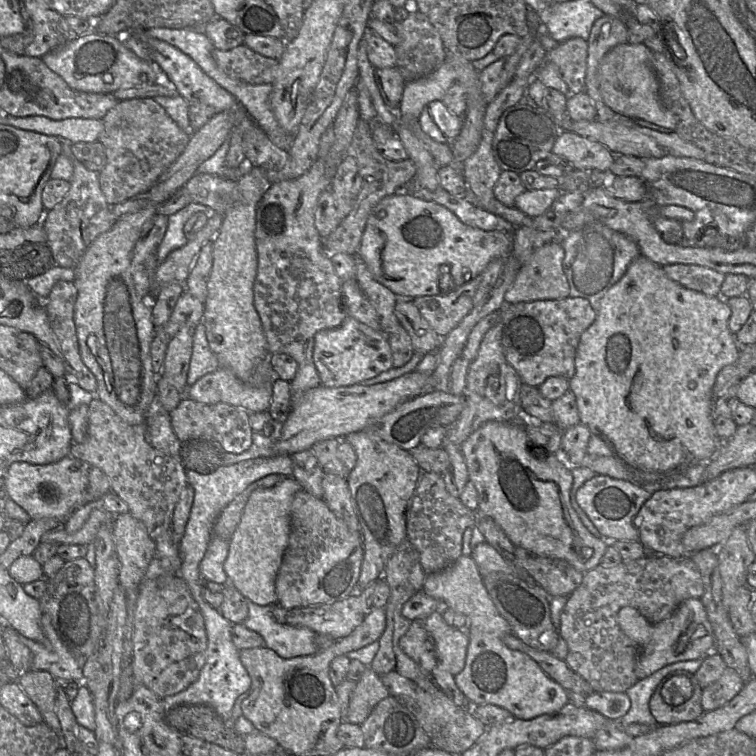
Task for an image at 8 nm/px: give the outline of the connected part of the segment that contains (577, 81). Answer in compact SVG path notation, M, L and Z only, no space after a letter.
M580 37L559 43L546 53L545 61L554 63L567 84L570 94L585 91L588 42Z

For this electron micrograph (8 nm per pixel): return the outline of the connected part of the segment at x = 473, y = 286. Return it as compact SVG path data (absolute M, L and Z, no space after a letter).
M476 278L445 294L412 299L420 315L440 337L449 334L474 308L473 297L478 287Z

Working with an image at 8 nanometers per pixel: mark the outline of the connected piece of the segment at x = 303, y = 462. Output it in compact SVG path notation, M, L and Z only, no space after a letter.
M310 450L297 452L291 455L293 462L292 477L311 495L322 498L322 480L324 472L316 457Z

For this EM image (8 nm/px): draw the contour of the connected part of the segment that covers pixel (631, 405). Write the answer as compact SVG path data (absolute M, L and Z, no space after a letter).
M641 254L629 265L624 276L602 297L596 320L581 335L575 356L575 374L569 380L569 388L576 398L580 423L586 425L593 435L602 439L612 451L612 456L634 474L631 482L662 483L694 465L705 464L722 446L723 442L717 436L714 425L713 387L719 372L733 364L740 355L741 346L729 329L731 313L729 304L722 297L708 297L683 287L671 280L662 266Z

